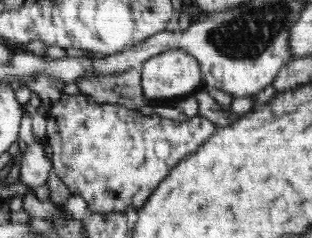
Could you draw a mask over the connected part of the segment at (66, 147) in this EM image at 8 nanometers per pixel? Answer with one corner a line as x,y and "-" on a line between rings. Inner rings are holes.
77,94
77,96
63,95
59,102
51,105
46,122
46,140
51,149
53,149
52,168
54,173
63,181
63,184
70,190
72,196
81,196
87,202
88,212
107,213
111,211
119,211
124,213
129,208
140,209
145,201
151,196
151,193
157,188
157,185
169,174
169,171
184,160
189,154
197,152
197,148
202,146
209,140
208,138
216,132
218,126
214,122
199,116
198,114
185,120
185,122
175,122
153,113
150,117
145,117
138,110
128,109
118,103
98,103
89,95

